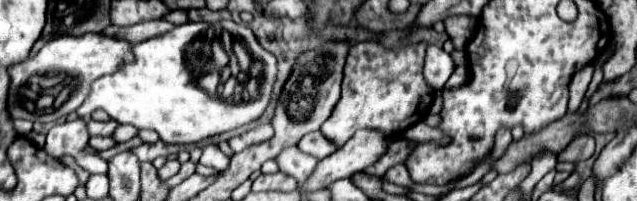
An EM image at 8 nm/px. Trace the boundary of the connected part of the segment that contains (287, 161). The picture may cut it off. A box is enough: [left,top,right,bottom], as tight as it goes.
[276,145,318,185]

